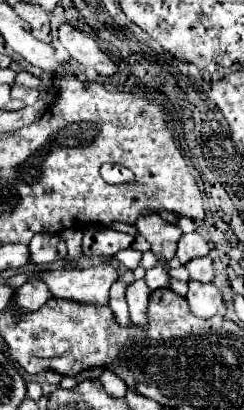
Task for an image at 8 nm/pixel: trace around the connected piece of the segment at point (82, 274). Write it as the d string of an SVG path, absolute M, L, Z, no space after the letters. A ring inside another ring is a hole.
M99 265L91 269L55 269L43 273L39 279L47 283L53 297L67 299L83 305L107 305L109 287L117 281L117 271L111 265Z

